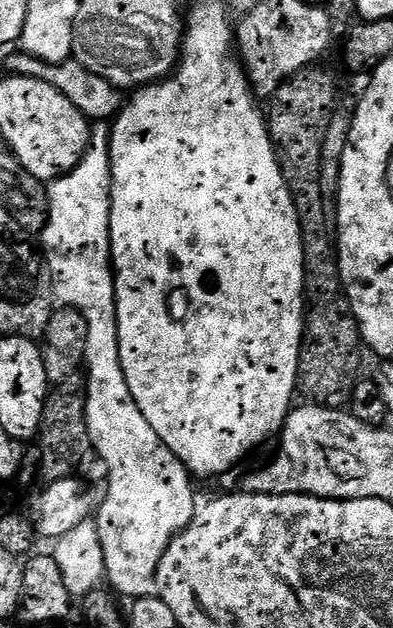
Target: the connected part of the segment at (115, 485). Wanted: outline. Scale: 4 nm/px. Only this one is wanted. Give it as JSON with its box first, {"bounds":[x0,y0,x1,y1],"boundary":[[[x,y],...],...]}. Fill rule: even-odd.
{"bounds":[40,121,198,600],"boundary":[[[98,121],[93,124],[90,133],[90,148],[86,150],[86,156],[80,161],[80,165],[76,165],[74,171],[68,172],[66,175],[61,175],[59,179],[53,180],[48,187],[48,202],[50,205],[50,220],[46,222],[46,228],[43,229],[40,236],[40,247],[46,257],[46,263],[50,266],[50,276],[52,277],[52,285],[54,286],[55,300],[63,308],[79,311],[84,317],[84,321],[88,321],[88,341],[86,342],[86,358],[84,360],[84,375],[86,381],[86,420],[88,421],[88,429],[90,430],[90,445],[93,454],[97,454],[104,462],[106,462],[106,469],[108,471],[108,487],[104,501],[98,511],[96,511],[96,522],[98,524],[99,537],[105,555],[105,576],[107,582],[110,581],[114,587],[113,590],[128,597],[129,600],[136,600],[140,597],[154,596],[158,593],[158,577],[157,571],[159,561],[162,560],[163,553],[166,552],[168,545],[179,534],[179,532],[186,530],[188,524],[194,520],[195,513],[198,508],[198,500],[190,482],[191,476],[186,470],[186,466],[179,461],[179,459],[170,452],[164,444],[160,441],[160,437],[156,433],[156,429],[152,429],[152,425],[148,425],[148,421],[144,421],[144,413],[140,413],[140,409],[136,405],[136,401],[132,397],[132,393],[128,389],[128,381],[124,381],[124,369],[120,365],[120,345],[118,344],[118,318],[116,317],[116,293],[114,292],[114,268],[110,265],[110,135],[111,124],[106,121]]]}

